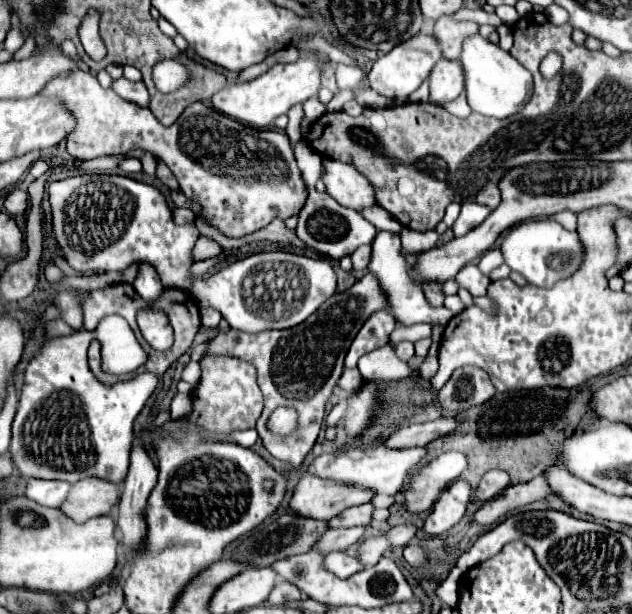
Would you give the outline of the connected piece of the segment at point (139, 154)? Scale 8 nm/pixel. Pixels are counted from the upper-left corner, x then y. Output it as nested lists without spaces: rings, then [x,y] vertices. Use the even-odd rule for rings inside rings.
[[[134,149],[129,151],[127,157],[138,158],[142,162],[143,172],[155,176],[157,162],[154,156],[146,151],[141,149]]]

